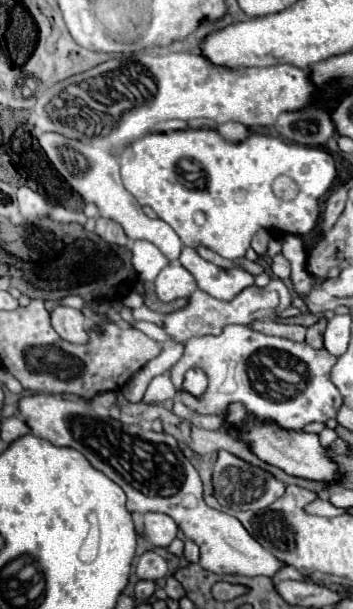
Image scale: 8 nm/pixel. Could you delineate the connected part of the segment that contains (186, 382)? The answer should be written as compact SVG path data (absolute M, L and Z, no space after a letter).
M193 367L185 373L185 379L183 379L183 385L181 389L197 399L201 399L201 395L205 395L205 387L207 387L209 379L205 375L205 371L201 371L201 367Z

